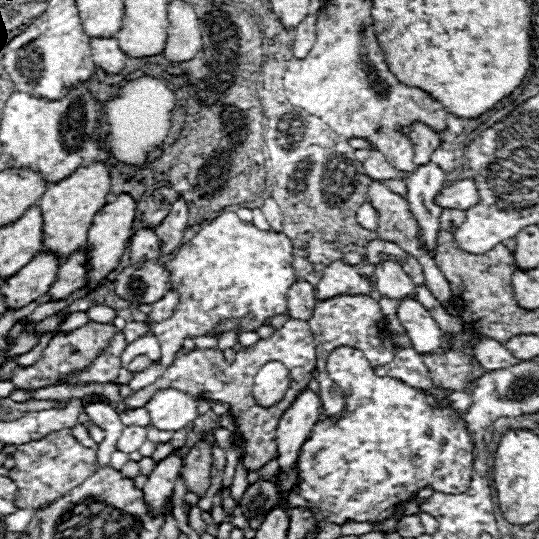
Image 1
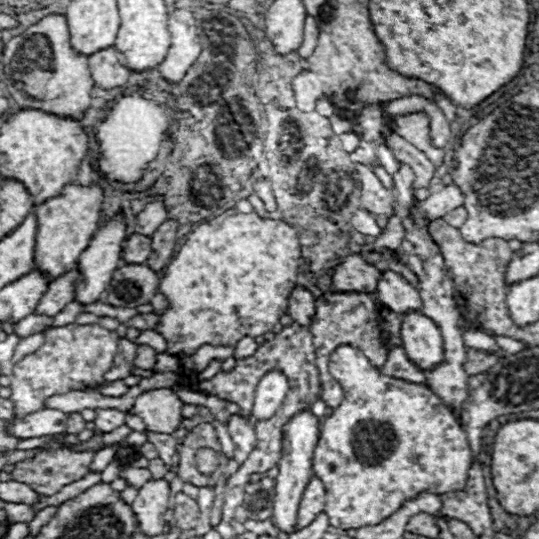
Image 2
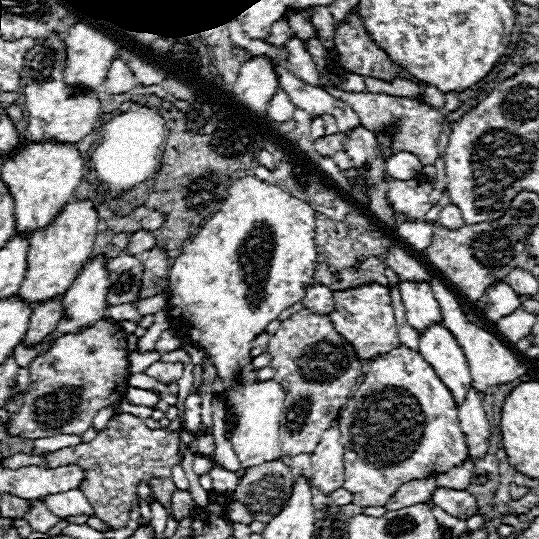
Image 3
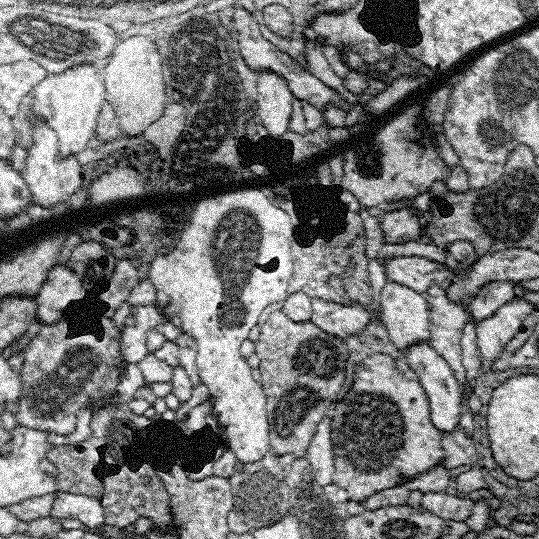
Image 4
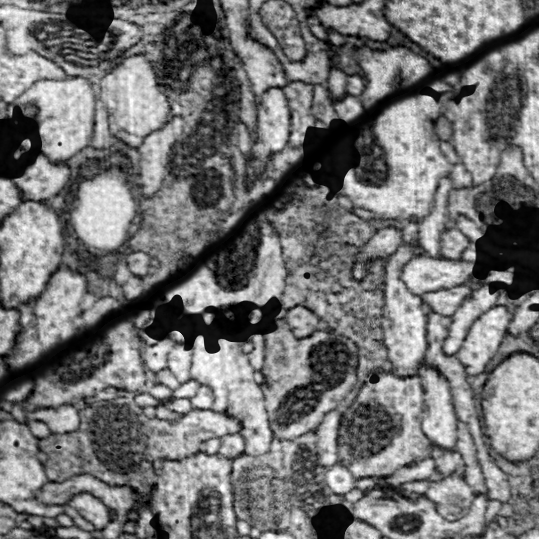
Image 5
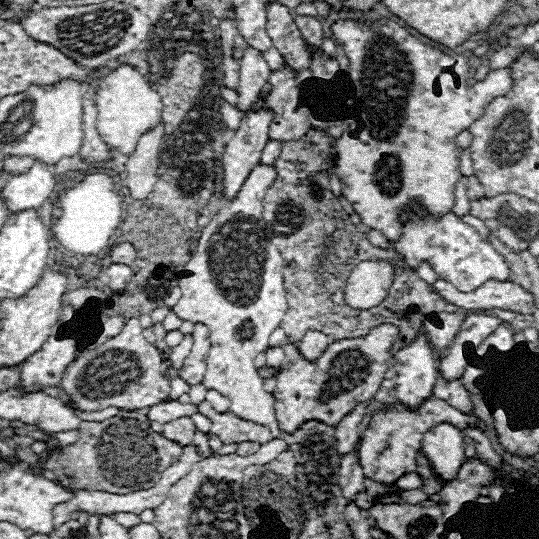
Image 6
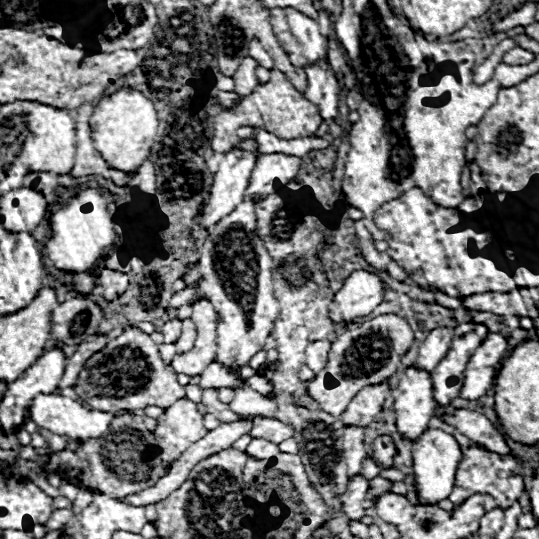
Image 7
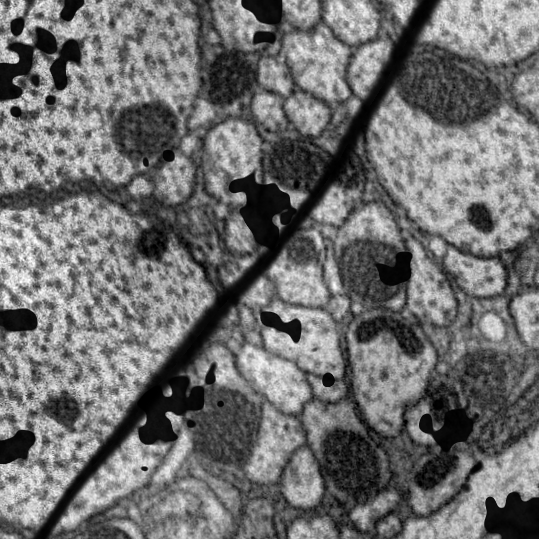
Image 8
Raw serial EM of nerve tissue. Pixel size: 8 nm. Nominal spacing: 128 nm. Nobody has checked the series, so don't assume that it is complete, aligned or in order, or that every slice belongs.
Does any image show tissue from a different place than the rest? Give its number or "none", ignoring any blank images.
8

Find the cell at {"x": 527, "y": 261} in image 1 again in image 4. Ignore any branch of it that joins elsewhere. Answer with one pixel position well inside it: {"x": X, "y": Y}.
{"x": 491, "y": 298}

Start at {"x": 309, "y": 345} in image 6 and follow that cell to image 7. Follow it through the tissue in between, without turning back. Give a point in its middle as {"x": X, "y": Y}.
{"x": 317, "y": 356}

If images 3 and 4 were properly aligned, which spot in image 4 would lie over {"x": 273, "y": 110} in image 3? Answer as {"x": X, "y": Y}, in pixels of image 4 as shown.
{"x": 296, "y": 107}

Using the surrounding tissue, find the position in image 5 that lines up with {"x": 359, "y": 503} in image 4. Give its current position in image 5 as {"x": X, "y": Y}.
{"x": 355, "y": 499}

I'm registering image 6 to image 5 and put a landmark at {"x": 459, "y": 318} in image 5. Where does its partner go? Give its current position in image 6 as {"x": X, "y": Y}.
{"x": 469, "y": 333}

